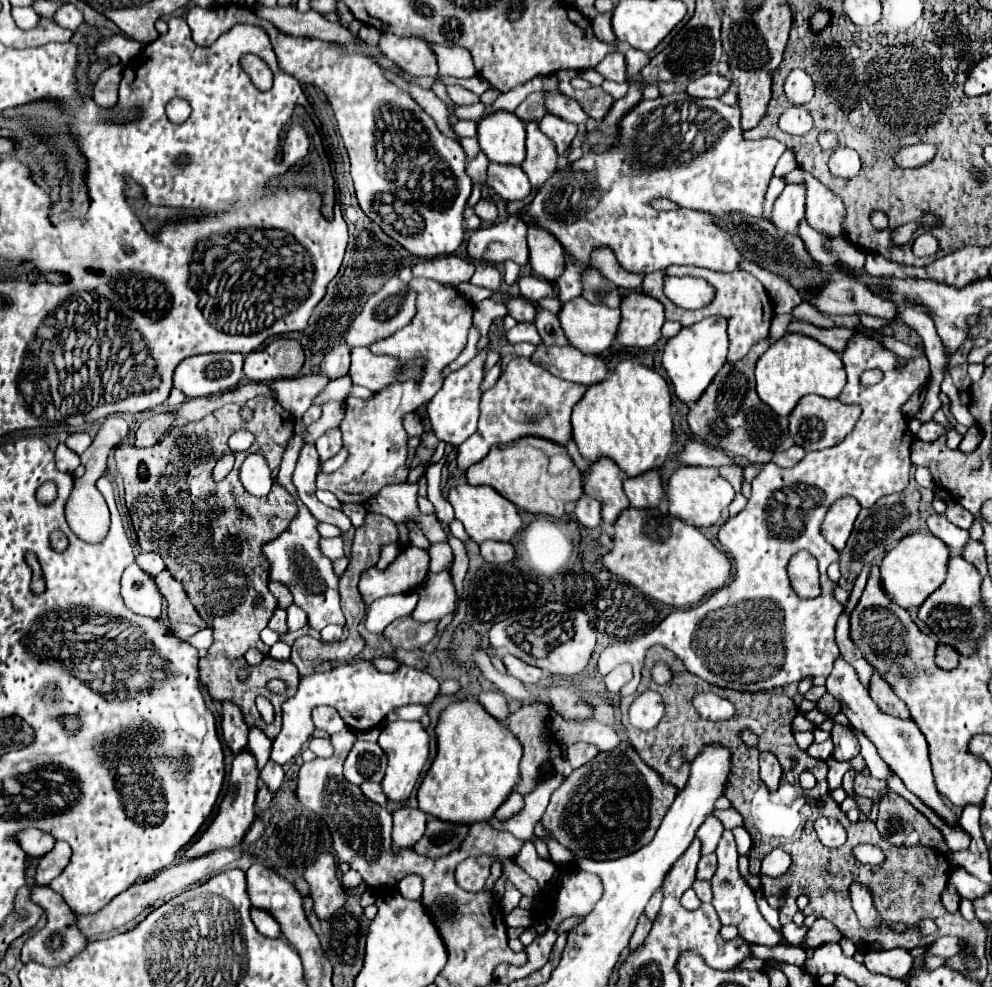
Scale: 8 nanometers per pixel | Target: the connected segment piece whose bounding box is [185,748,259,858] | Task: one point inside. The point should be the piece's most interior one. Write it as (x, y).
(236, 812)

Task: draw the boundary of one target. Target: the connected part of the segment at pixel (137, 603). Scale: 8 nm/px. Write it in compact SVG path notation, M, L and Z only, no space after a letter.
M137 564L125 568L121 578L121 594L129 610L141 616L161 616L163 596L159 594L153 578L149 578L149 574L145 574Z

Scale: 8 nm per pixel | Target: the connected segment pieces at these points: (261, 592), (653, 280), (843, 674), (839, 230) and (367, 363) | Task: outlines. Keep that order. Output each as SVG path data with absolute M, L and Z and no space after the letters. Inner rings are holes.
M257 396L247 400L245 406L253 410L251 422L243 422L239 418L239 404L227 404L203 420L189 422L175 432L169 430L169 434L151 448L117 448L115 462L117 472L125 482L125 502L141 550L159 552L163 556L171 576L183 584L199 616L213 630L215 642L207 656L199 660L201 682L207 686L215 700L233 700L241 708L247 724L255 724L273 740L281 730L281 704L295 696L299 686L299 672L293 662L275 662L269 656L269 646L265 646L259 638L259 632L267 626L277 608L275 598L267 588L267 560L263 560L259 548L263 540L277 538L289 526L297 514L297 506L293 504L287 490L277 482L273 482L273 488L265 498L249 494L239 480L239 468L249 452L261 452L267 458L275 478L279 472L281 456L289 438L293 436L295 420L285 418L283 408L271 396ZM237 430L249 430L257 438L265 436L265 450L261 450L263 446L255 444L253 450L231 452L227 440ZM223 454L233 454L235 466L227 480L215 482L213 468ZM141 464L145 464L145 474L139 474ZM235 508L241 508L243 516L239 516ZM257 596L263 598L261 604L255 604ZM249 648L255 648L265 656L259 666L249 666L245 662L245 652ZM239 668L249 670L249 680L245 684L237 680ZM271 678L281 678L287 682L285 696L273 696L267 690L265 684ZM257 694L263 694L273 704L273 724L263 722L255 706Z
M687 268L687 274L693 276L703 276L705 280L709 280L715 288L715 300L701 310L683 310L683 308L675 308L675 304L669 304L667 296L663 296L663 272L653 272L653 274L645 274L643 276L643 292L657 298L663 306L665 306L665 318L667 320L675 320L683 326L691 326L697 320L703 320L707 316L723 316L727 318L727 332L729 332L729 354L727 354L727 364L735 364L737 360L741 360L749 348L759 342L761 338L767 338L769 332L769 324L773 318L773 302L769 298L769 294L765 292L763 284L751 276L745 270L733 270L733 272L711 272L709 268Z
M841 656L835 660L833 672L827 678L827 692L841 702L843 714L851 720L851 724L857 730L861 730L877 746L877 752L883 758L883 762L895 770L895 774L905 782L905 786L913 794L917 794L929 808L933 808L939 816L943 816L943 820L957 824L953 812L943 804L943 800L941 800L941 796L933 784L933 774L931 774L931 764L929 764L929 754L927 754L927 742L925 742L925 736L919 732L917 724L911 720L893 720L893 716L881 714L879 708L875 706L875 702L871 700L869 692L863 688L863 684L859 684L855 670Z
M795 168L793 172L785 174L785 180L807 182L805 218L819 234L825 234L829 238L837 238L843 234L843 222L845 222L847 210L839 196L835 196L825 184L821 184L801 168Z
M353 348L351 350L351 368L349 376L353 384L365 386L371 392L383 390L391 380L405 380L405 378L419 378L423 370L421 360L409 362L403 372L399 372L399 362L387 356L375 356L369 348Z

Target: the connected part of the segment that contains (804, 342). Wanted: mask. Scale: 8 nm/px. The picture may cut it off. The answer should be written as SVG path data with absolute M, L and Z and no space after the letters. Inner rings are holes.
M787 332L773 342L767 352L757 360L755 368L759 398L779 416L789 416L799 398L807 394L819 394L823 398L837 398L845 386L845 368L841 356L817 340Z

